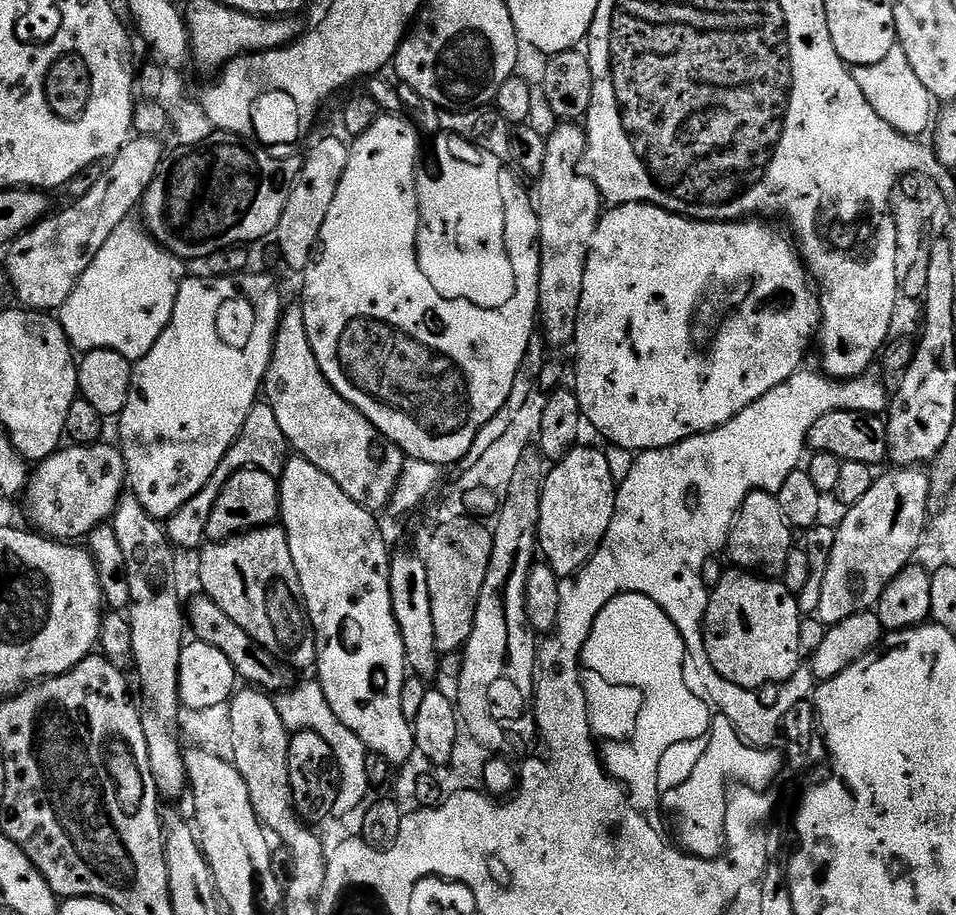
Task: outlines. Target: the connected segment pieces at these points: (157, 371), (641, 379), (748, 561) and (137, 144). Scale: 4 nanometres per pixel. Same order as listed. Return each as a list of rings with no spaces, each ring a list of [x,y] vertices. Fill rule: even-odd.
[[[251,270],[230,276],[189,275],[180,283],[178,298],[174,302],[174,314],[170,318],[166,330],[162,330],[158,342],[154,342],[150,354],[135,361],[132,369],[132,381],[130,382],[130,394],[126,398],[126,406],[120,411],[118,417],[118,423],[120,423],[118,447],[124,454],[126,480],[130,485],[130,492],[145,508],[146,514],[159,522],[167,521],[168,517],[173,516],[178,509],[186,506],[186,502],[195,498],[198,490],[202,490],[202,486],[206,486],[206,482],[210,482],[210,474],[214,474],[214,470],[218,470],[218,462],[222,462],[222,458],[230,450],[232,443],[240,437],[240,431],[250,414],[250,410],[258,403],[264,376],[270,366],[270,358],[276,341],[276,327],[280,325],[282,311],[280,292],[270,277],[271,275]]]
[[[621,204],[613,207],[611,210],[605,211],[600,217],[600,225],[596,228],[596,233],[592,239],[592,245],[588,251],[588,261],[586,262],[586,274],[582,278],[582,302],[578,306],[578,318],[576,319],[576,335],[574,337],[574,349],[576,348],[576,385],[574,391],[578,402],[580,403],[580,410],[585,421],[588,420],[605,436],[605,441],[608,444],[616,444],[619,448],[628,448],[634,454],[642,452],[649,452],[655,448],[665,448],[671,444],[682,442],[686,438],[698,435],[699,432],[708,432],[712,428],[722,426],[726,422],[730,422],[742,410],[746,410],[746,406],[750,406],[754,402],[758,402],[758,398],[762,398],[762,394],[770,394],[770,390],[774,390],[776,386],[782,382],[786,382],[792,377],[795,372],[801,371],[804,360],[804,355],[808,352],[808,343],[813,343],[814,337],[817,335],[818,327],[820,325],[821,315],[819,311],[812,310],[812,312],[804,312],[804,299],[808,296],[808,284],[810,285],[810,277],[805,269],[804,261],[798,251],[797,245],[793,243],[787,235],[783,236],[780,232],[775,232],[772,228],[767,228],[764,222],[709,222],[707,220],[691,220],[688,216],[679,216],[677,212],[667,212],[665,208],[660,208],[657,204]],[[707,294],[709,295],[706,304],[706,314],[703,313],[703,320],[705,323],[714,323],[716,330],[712,330],[708,336],[707,350],[708,356],[702,356],[696,353],[692,345],[689,343],[689,323],[697,315],[696,308],[700,307],[705,300]]]
[[[751,492],[742,502],[728,535],[726,553],[737,569],[759,574],[765,578],[783,577],[786,558],[790,558],[794,541],[794,529],[782,514],[775,495],[771,492]]]
[[[141,135],[139,138],[129,139],[123,148],[119,149],[107,161],[108,169],[105,167],[101,171],[98,182],[86,190],[86,194],[75,197],[71,201],[69,208],[64,208],[60,213],[49,215],[34,227],[28,229],[22,235],[17,236],[6,249],[3,267],[8,274],[8,283],[11,291],[21,300],[23,307],[28,310],[58,310],[70,298],[78,278],[94,262],[94,254],[106,246],[106,238],[118,230],[118,226],[123,220],[129,219],[133,215],[132,211],[141,207],[144,194],[148,189],[148,184],[156,177],[156,169],[162,163],[160,157],[160,140],[151,135]]]

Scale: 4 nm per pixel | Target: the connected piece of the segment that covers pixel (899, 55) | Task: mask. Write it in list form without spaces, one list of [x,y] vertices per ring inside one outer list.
[[[898,46],[892,48],[880,62],[853,67],[850,76],[854,82],[858,82],[862,94],[866,94],[866,102],[874,106],[874,114],[878,114],[882,122],[886,122],[902,135],[920,138],[927,128],[929,131],[933,127],[934,101],[930,90],[922,86],[918,74],[914,74],[914,66],[910,66],[910,58],[906,58],[906,54]]]

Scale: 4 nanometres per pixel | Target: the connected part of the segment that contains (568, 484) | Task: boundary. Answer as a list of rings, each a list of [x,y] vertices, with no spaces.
[[[577,446],[563,460],[551,465],[540,490],[540,521],[536,523],[536,534],[539,555],[554,570],[557,578],[575,576],[599,550],[616,513],[617,487],[618,482],[610,474],[610,465],[606,463],[603,451],[599,447],[596,449]]]

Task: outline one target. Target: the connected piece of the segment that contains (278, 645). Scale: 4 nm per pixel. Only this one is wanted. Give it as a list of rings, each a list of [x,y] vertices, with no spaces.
[[[283,527],[256,528],[229,540],[208,542],[199,549],[198,555],[203,595],[209,596],[226,618],[234,618],[254,642],[276,657],[289,652],[293,665],[313,663],[314,644],[309,639],[309,629],[300,628],[300,623],[306,620],[306,609],[300,599],[298,570],[294,570],[288,534]]]

